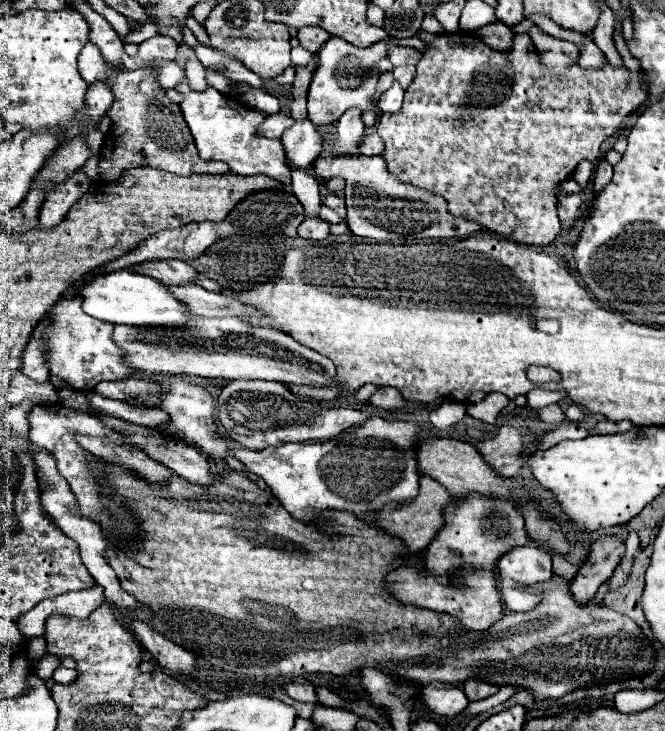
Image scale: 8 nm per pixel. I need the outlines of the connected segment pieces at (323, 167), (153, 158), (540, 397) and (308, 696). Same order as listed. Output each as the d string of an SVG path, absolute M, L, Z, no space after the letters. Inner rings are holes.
M319 156L315 160L315 178L345 180L343 192L349 214L349 230L355 236L369 238L379 244L411 244L427 238L467 238L481 230L481 226L473 224L471 220L451 216L441 196L399 182L391 172L387 172L383 156Z
M87 42L79 54L79 72L87 84L95 84L99 80L111 80L113 104L111 104L111 128L105 134L105 144L101 150L99 162L99 176L105 182L117 180L125 170L151 166L165 172L173 172L177 176L191 176L191 174L225 174L229 166L223 162L207 162L197 154L193 136L187 128L183 112L179 104L165 96L165 88L155 84L155 76L151 70L127 70L127 72L113 72L107 68L107 60L95 44Z
M533 388L527 394L527 406L529 408L545 408L549 404L563 400L563 398L565 398L563 392L549 392L549 390L543 390L543 388Z
M290 682L284 685L284 690L289 697L299 700L299 702L317 702L315 686L309 682Z

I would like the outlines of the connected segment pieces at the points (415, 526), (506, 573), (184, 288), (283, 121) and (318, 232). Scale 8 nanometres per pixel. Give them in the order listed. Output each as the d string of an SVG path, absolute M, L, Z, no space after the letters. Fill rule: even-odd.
M421 476L421 482L419 482L419 494L415 500L411 500L411 504L399 504L399 508L381 508L377 512L377 518L375 518L375 524L381 526L387 534L403 540L407 544L407 552L411 554L417 554L421 548L427 548L429 542L435 538L435 534L439 532L439 528L443 526L443 508L447 504L451 504L455 498L449 496L445 492L445 488L435 482L433 478L429 476Z
M535 544L513 548L499 560L499 586L505 606L511 612L529 612L541 600L539 594L523 592L521 588L535 586L553 576L551 556Z
M167 284L167 288L171 288L171 294L179 300L183 300L183 304L187 304L187 308L191 308L191 312L195 312L197 316L207 316L207 318L217 318L217 316L233 316L233 318L247 318L251 314L255 314L253 308L247 308L243 304L239 304L235 298L227 296L225 292L215 294L215 292L207 292L205 288L197 286L197 284Z
M271 114L263 120L263 124L259 126L259 136L263 138L273 138L279 140L281 134L293 124L291 116L283 116L283 114Z
M305 218L299 226L299 236L311 240L325 240L329 236L329 222L321 218Z

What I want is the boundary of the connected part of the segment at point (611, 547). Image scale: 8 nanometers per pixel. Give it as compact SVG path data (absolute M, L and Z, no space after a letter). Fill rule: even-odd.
M605 538L591 546L587 562L579 568L577 576L571 582L571 596L577 604L585 606L595 598L597 588L611 578L623 554L625 544L617 538Z

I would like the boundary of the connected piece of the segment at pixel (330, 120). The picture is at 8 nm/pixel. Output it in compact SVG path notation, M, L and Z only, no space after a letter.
M329 38L323 44L323 48L315 54L319 60L319 66L317 66L311 86L309 86L307 118L313 122L313 126L335 124L347 108L361 108L361 110L369 110L371 106L377 108L377 104L373 102L373 94L375 94L375 88L379 82L379 74L371 68L379 60L387 58L387 50L397 44L399 44L397 40L385 40L385 42L377 42L369 48L359 48L359 46L347 44L343 38Z

